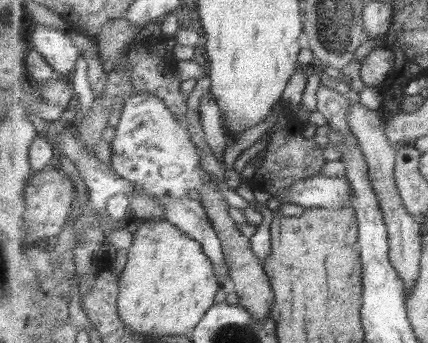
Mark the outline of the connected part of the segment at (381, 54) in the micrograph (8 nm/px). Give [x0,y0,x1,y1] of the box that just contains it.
[361,47,397,87]

